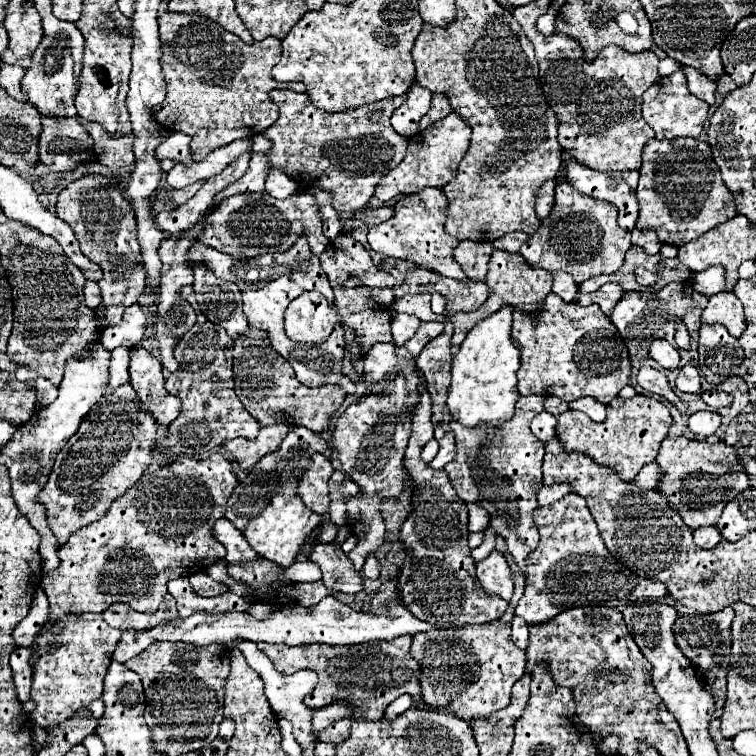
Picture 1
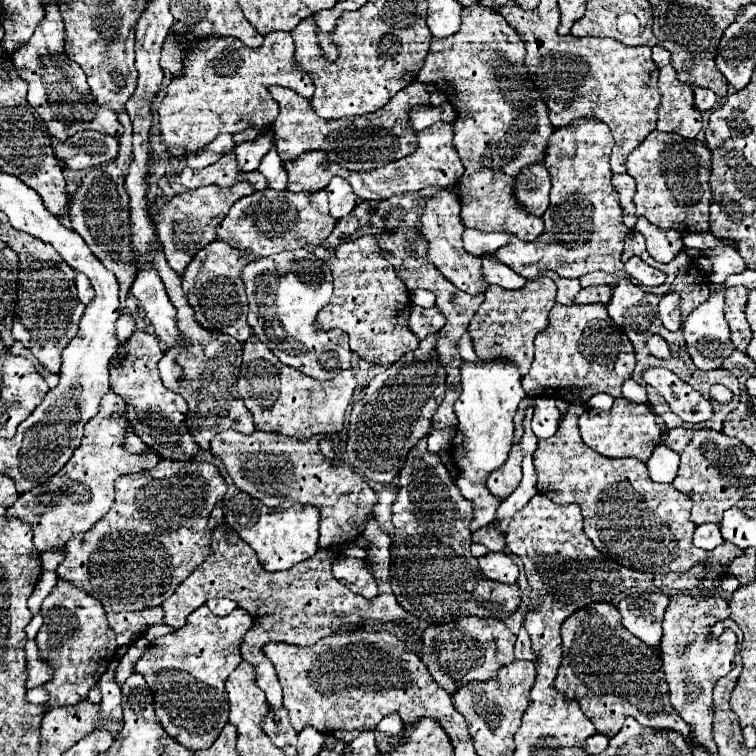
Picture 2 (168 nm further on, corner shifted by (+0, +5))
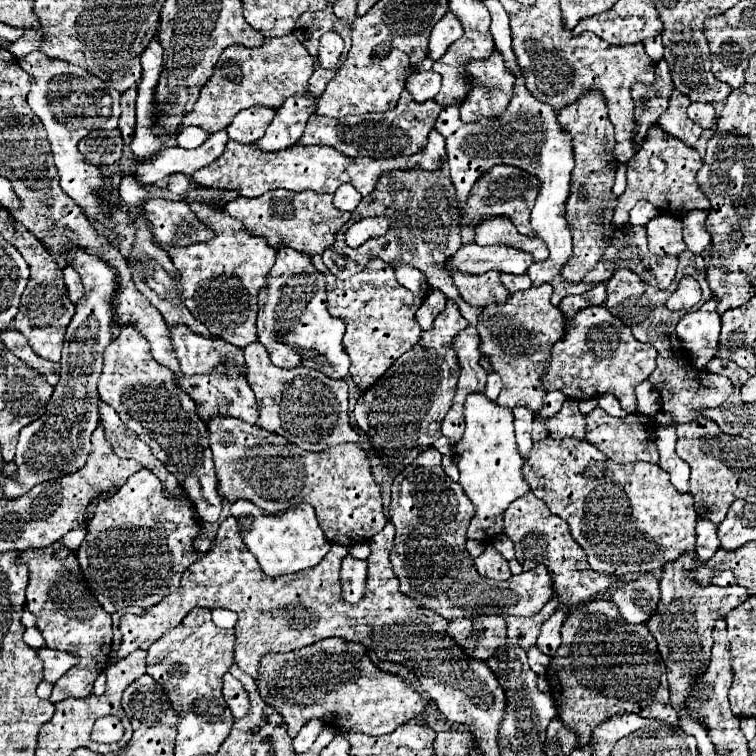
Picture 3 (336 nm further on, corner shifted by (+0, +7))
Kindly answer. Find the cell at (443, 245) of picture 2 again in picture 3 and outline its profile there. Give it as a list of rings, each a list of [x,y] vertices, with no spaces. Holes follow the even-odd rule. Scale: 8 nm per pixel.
[[[486,272],[484,276],[466,276],[452,274],[454,284],[460,290],[460,296],[472,306],[488,306],[488,304],[504,304],[510,298],[510,292],[500,282],[498,272]]]

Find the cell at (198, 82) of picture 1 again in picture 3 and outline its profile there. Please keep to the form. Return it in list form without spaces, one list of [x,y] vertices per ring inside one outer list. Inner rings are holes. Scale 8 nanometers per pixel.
[[[328,32],[320,38],[318,46],[318,58],[312,58],[306,48],[294,38],[292,34],[280,36],[280,38],[264,38],[264,44],[260,48],[246,48],[246,46],[230,46],[222,52],[214,76],[210,82],[202,88],[202,94],[198,102],[194,104],[194,110],[184,116],[184,126],[200,126],[208,134],[218,132],[230,124],[230,120],[244,108],[250,108],[254,104],[266,104],[272,108],[278,108],[282,100],[294,94],[306,94],[308,78],[314,72],[316,62],[322,68],[336,68],[340,56],[342,56],[344,40],[338,32]]]

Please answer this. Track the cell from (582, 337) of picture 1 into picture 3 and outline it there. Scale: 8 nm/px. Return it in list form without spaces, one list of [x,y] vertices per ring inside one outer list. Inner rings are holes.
[[[592,306],[580,310],[572,320],[566,320],[566,332],[552,348],[552,358],[544,376],[544,388],[562,390],[572,400],[614,394],[626,412],[636,412],[634,388],[648,380],[656,368],[656,356],[656,348],[638,342],[622,320],[614,318],[604,306]]]

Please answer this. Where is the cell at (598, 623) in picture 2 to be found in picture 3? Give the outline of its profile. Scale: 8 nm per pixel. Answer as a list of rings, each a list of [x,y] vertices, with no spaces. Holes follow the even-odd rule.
[[[590,600],[574,610],[562,624],[562,644],[552,656],[546,680],[558,708],[558,718],[578,736],[578,746],[586,746],[592,730],[610,716],[634,712],[642,718],[658,718],[670,726],[678,724],[678,714],[670,708],[666,666],[662,664],[654,636],[646,624],[626,624],[612,600]]]

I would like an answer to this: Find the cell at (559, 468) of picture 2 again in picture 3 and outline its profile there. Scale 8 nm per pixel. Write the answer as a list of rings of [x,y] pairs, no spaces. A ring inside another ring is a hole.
[[[544,438],[534,442],[532,450],[524,456],[522,474],[530,484],[530,492],[544,500],[552,514],[568,522],[572,538],[582,546],[588,556],[588,564],[594,572],[606,576],[638,574],[638,572],[658,572],[666,562],[676,560],[684,552],[694,552],[696,548],[695,527],[698,514],[692,494],[680,494],[670,484],[668,474],[650,462],[630,462],[616,464],[602,456],[598,448],[588,442],[566,438],[552,440]]]

